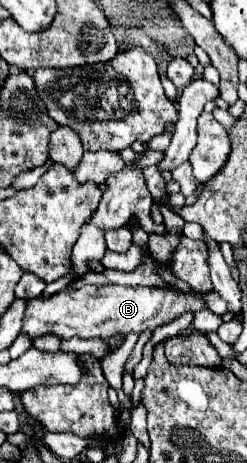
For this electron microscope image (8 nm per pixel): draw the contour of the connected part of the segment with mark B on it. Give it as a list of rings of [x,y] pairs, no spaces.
[[[85,285],[81,289],[61,289],[51,297],[35,297],[27,301],[21,333],[35,341],[41,335],[57,335],[59,339],[81,337],[81,339],[109,339],[119,333],[143,333],[155,331],[161,325],[171,323],[185,311],[197,313],[205,309],[203,293],[181,293],[175,287],[153,289],[153,287],[125,287],[125,285]]]

